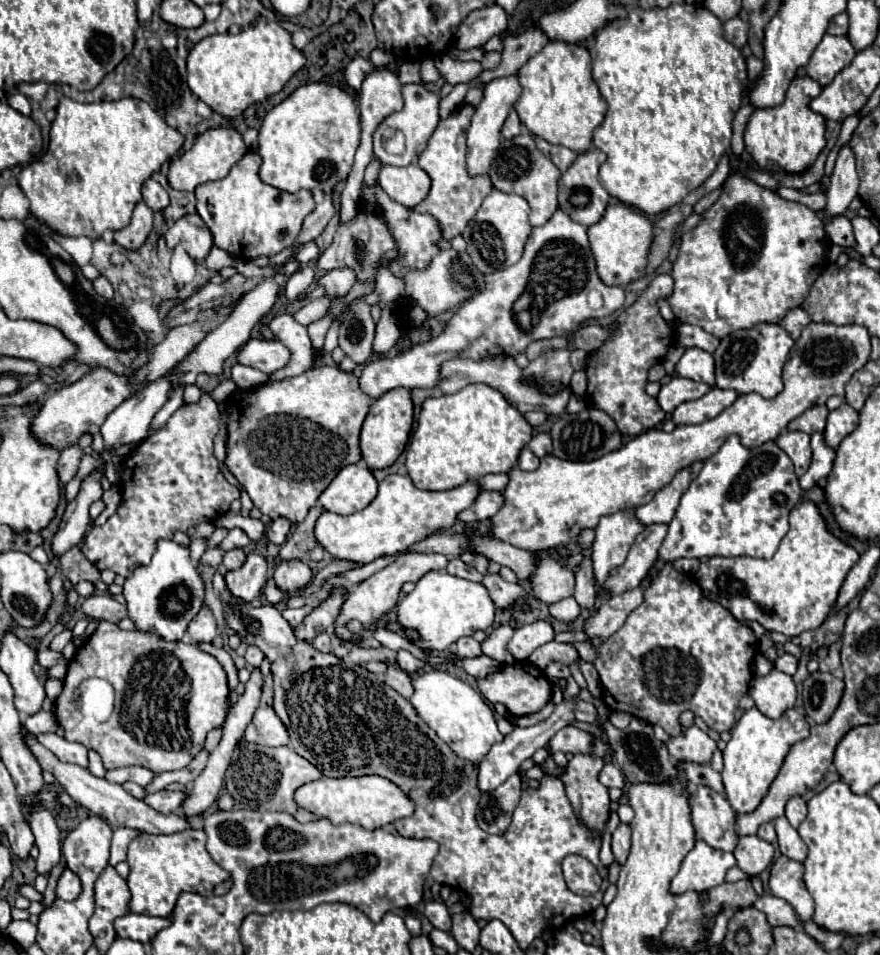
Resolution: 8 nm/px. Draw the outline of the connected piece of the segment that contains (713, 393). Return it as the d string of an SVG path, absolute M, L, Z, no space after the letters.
M712 386L708 394L698 400L684 402L672 412L672 420L676 426L680 424L702 424L710 418L716 418L722 410L726 410L740 394L736 390L722 390Z

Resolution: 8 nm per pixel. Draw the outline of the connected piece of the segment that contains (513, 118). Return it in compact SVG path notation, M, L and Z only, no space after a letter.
M510 110L510 116L506 118L504 128L502 128L502 136L504 136L504 138L514 138L514 136L518 136L520 132L522 132L522 122L520 122L516 110Z

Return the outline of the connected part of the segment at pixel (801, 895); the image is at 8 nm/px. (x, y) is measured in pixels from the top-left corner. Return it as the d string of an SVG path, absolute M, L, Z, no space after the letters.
M786 856L774 860L768 886L774 896L784 898L796 910L800 920L810 920L814 914L814 900L810 900L810 894L806 892L800 862Z

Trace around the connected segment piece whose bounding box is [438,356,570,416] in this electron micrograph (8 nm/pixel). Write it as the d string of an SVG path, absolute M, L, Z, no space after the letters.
M486 356L486 358L482 358L482 360L452 358L452 360L446 360L446 362L440 366L440 382L438 382L438 388L442 390L442 394L454 394L454 392L458 392L458 390L462 390L464 386L474 384L474 382L488 384L490 388L502 392L502 396L504 396L516 410L520 410L522 414L524 414L524 412L530 412L530 410L542 410L542 412L546 412L548 416L562 416L562 414L566 414L570 390L568 390L568 388L562 388L560 392L548 396L548 394L540 392L538 388L530 388L530 384L522 384L522 380L520 380L520 368L516 366L514 358L510 358L510 356Z

